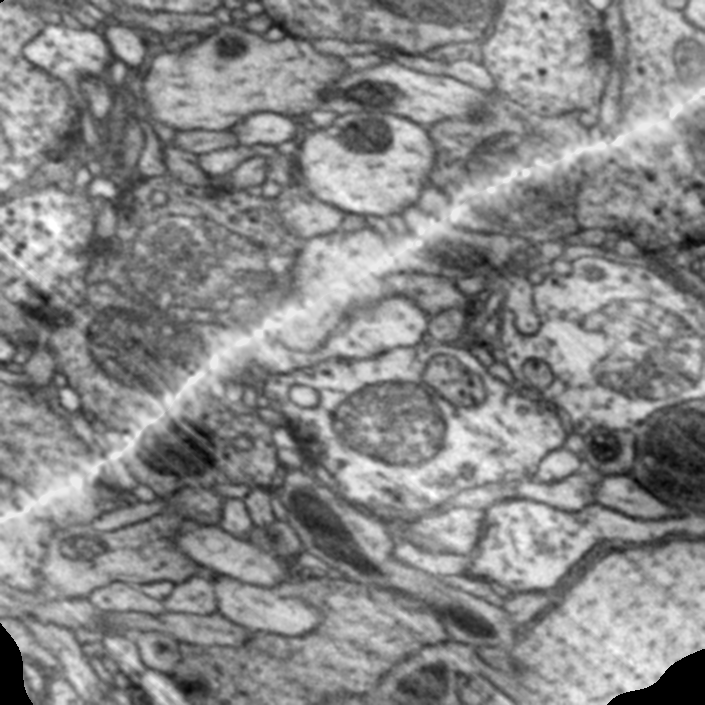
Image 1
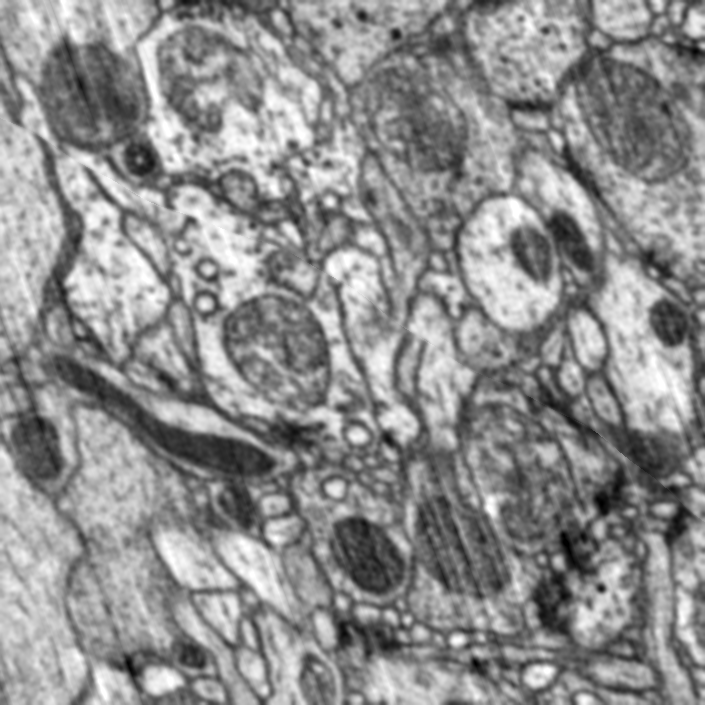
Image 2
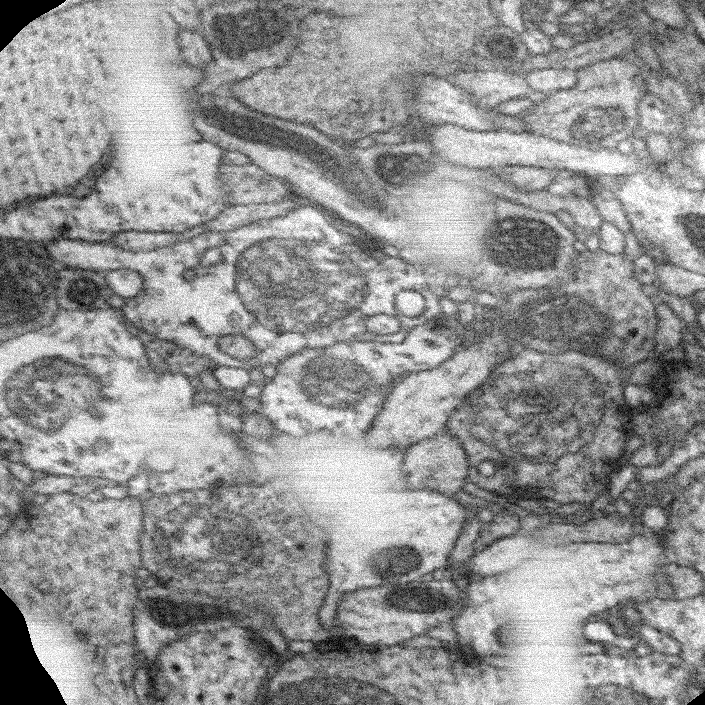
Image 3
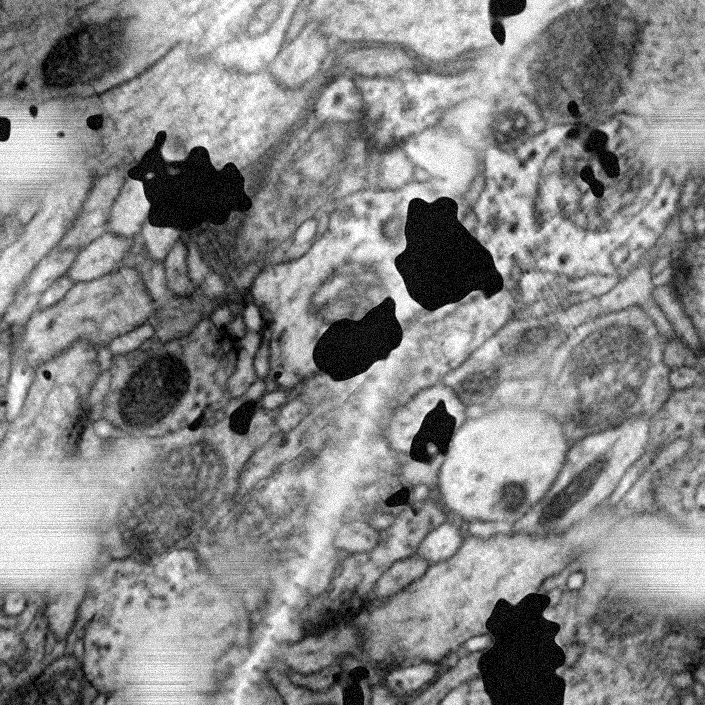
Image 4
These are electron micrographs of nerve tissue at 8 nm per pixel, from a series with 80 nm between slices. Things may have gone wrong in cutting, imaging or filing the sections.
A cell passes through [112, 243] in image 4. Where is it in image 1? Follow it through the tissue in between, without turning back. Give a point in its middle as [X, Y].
[195, 594]

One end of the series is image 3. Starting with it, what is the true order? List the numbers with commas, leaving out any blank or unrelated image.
3, 2, 1, 4

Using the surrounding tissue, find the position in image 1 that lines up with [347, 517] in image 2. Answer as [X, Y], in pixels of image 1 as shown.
[211, 445]

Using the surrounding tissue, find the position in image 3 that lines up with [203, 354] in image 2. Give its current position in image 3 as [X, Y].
[256, 224]

